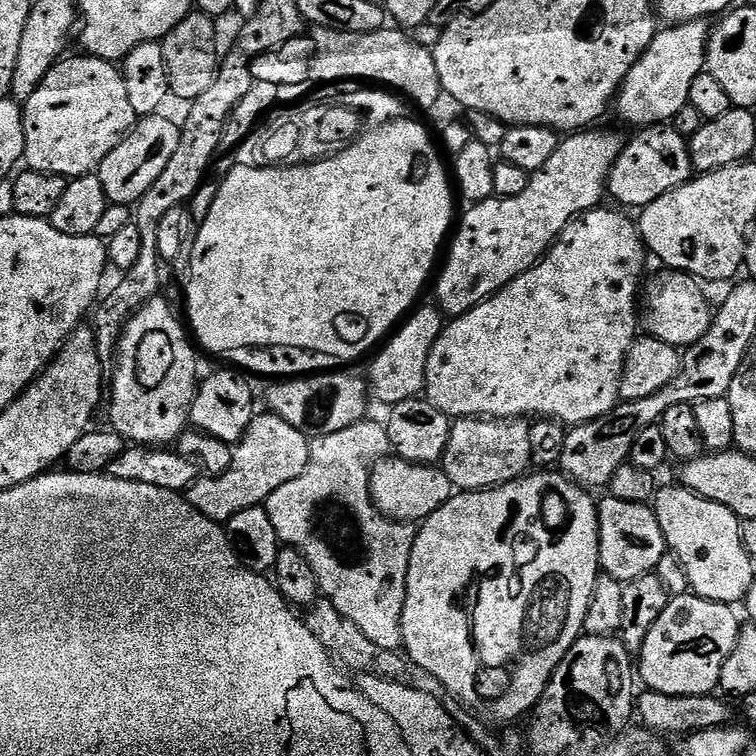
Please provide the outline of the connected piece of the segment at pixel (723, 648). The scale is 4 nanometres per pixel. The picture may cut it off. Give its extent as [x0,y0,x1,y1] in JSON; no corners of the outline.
[638,594,742,696]

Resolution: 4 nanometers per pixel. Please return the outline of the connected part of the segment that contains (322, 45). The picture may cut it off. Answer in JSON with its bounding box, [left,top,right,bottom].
[316,26,442,104]

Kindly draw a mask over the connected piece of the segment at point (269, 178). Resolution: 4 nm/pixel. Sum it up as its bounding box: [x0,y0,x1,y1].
[187,119,454,362]

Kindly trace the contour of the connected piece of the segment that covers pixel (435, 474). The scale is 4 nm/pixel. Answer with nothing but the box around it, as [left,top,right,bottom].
[371,456,454,524]

